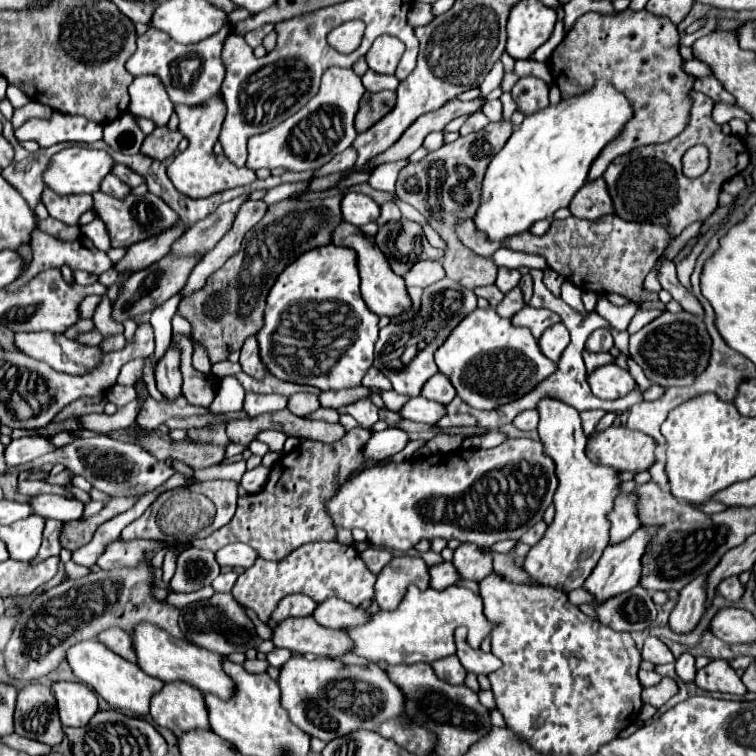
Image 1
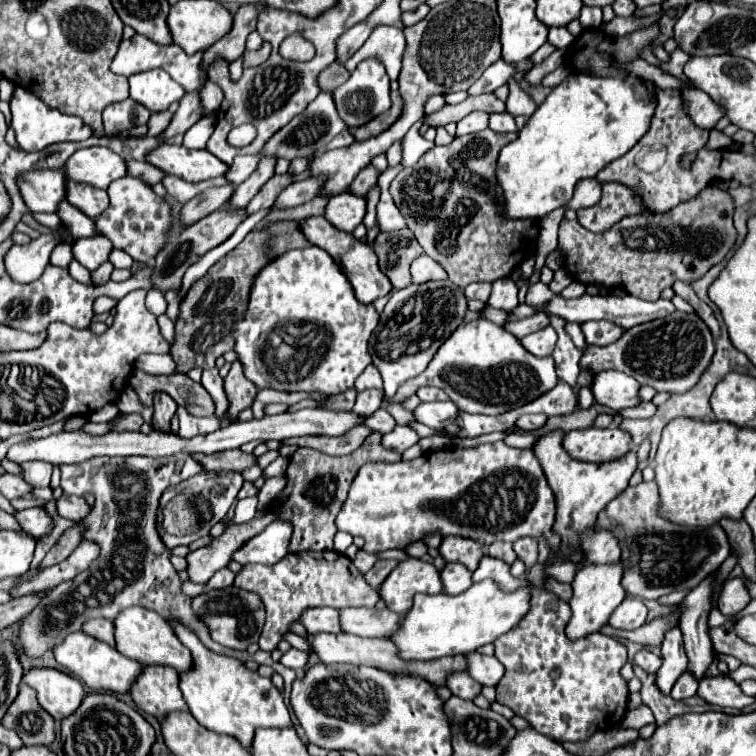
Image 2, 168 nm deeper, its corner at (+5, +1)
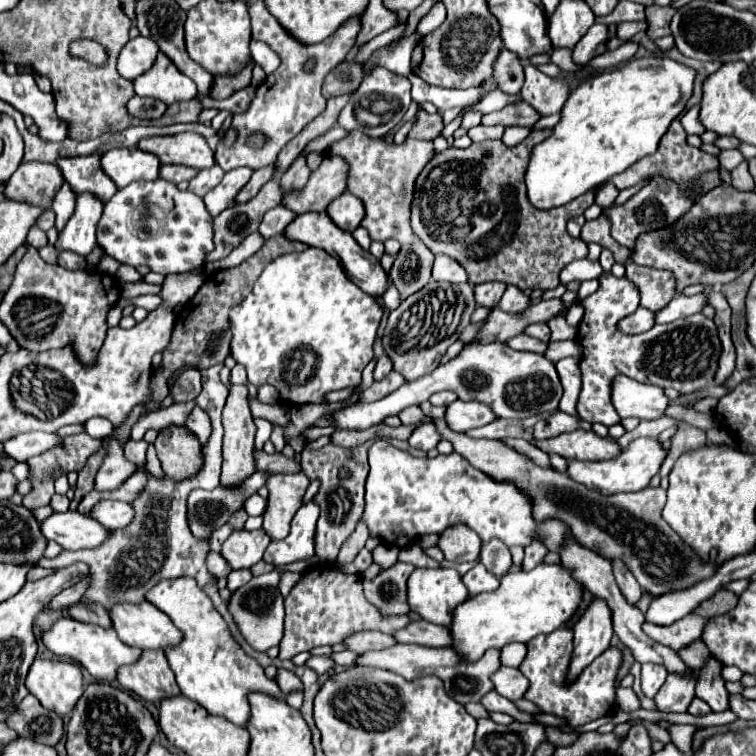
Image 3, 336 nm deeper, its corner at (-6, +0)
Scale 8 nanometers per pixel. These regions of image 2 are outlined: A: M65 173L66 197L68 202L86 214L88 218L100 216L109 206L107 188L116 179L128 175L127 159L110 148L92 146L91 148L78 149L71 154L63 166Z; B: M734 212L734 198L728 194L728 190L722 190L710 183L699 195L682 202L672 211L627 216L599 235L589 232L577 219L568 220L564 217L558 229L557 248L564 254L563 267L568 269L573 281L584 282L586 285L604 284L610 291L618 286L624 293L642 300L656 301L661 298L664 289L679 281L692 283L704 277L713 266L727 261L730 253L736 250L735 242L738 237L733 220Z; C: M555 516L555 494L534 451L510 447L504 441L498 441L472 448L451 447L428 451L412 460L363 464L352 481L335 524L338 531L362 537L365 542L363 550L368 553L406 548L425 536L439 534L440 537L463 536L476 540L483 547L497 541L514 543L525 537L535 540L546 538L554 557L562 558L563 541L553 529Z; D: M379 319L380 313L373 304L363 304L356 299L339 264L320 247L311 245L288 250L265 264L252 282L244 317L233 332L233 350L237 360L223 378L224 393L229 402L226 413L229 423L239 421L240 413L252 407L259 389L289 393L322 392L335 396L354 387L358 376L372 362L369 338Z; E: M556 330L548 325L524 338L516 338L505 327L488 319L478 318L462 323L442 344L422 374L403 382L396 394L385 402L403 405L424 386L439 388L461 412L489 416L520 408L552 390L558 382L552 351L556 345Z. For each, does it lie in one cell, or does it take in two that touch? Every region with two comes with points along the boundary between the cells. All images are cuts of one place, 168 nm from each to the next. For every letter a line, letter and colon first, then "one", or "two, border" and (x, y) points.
A: two, border (65, 177), (86, 183), (106, 190)
B: one
C: one
D: two, border (237, 360), (242, 368), (242, 373), (258, 389)
E: two, border (519, 339), (534, 355), (539, 357), (551, 355)

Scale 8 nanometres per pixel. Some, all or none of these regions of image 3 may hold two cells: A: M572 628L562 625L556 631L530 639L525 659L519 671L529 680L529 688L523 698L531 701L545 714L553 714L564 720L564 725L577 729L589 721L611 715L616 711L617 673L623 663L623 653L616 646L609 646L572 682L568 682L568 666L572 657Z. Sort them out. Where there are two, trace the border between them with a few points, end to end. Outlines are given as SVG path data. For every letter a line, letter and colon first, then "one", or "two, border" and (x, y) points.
A: one

